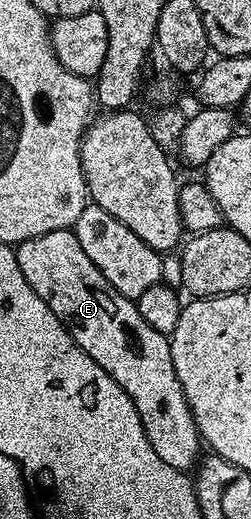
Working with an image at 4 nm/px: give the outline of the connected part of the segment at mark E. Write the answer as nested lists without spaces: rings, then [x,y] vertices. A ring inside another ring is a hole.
[[[72,230],[43,233],[39,237],[31,237],[27,241],[16,244],[19,269],[23,269],[23,277],[27,277],[27,285],[47,301],[51,313],[59,317],[59,321],[69,330],[74,343],[102,367],[111,378],[118,383],[131,397],[135,409],[139,413],[139,421],[143,421],[143,429],[147,433],[147,441],[151,441],[151,449],[155,449],[162,461],[167,461],[175,469],[188,472],[198,462],[203,451],[203,440],[197,432],[195,417],[187,405],[187,397],[183,393],[183,385],[179,385],[179,377],[175,377],[175,361],[171,361],[171,345],[169,336],[151,329],[143,316],[139,314],[136,302],[123,293],[116,291],[95,269],[91,257],[83,253],[83,245],[79,245],[76,234]]]

